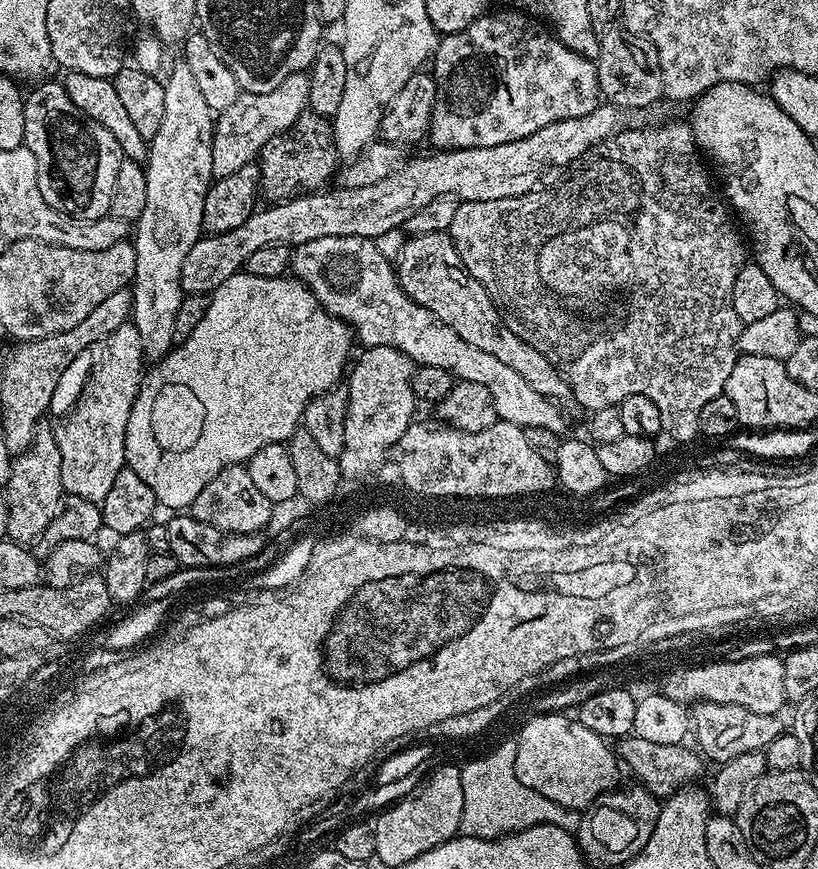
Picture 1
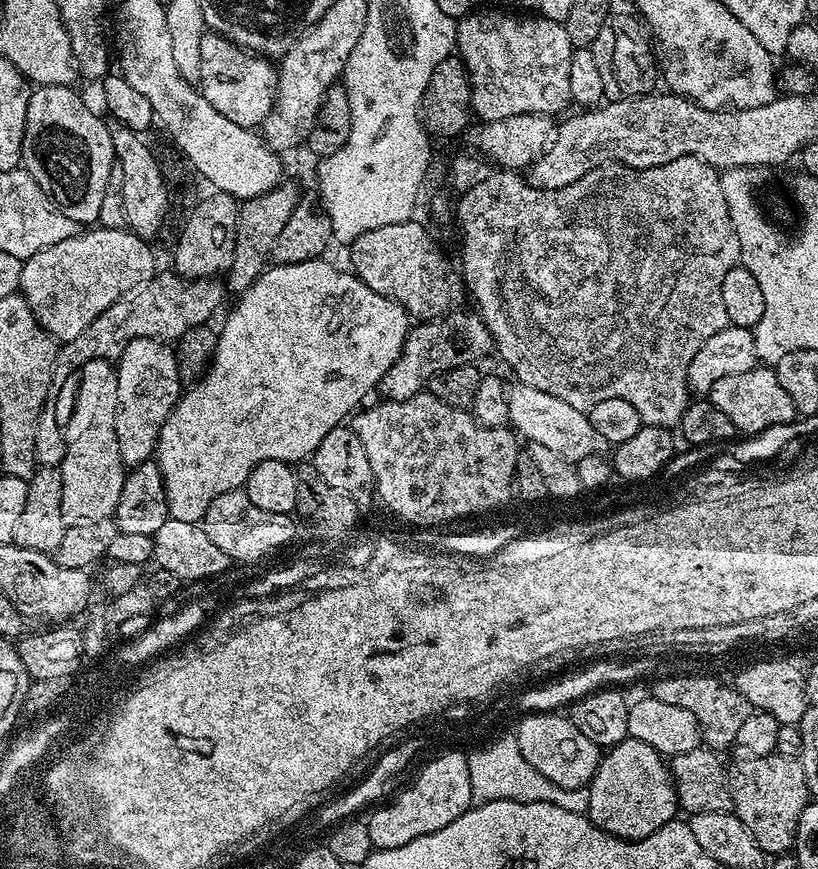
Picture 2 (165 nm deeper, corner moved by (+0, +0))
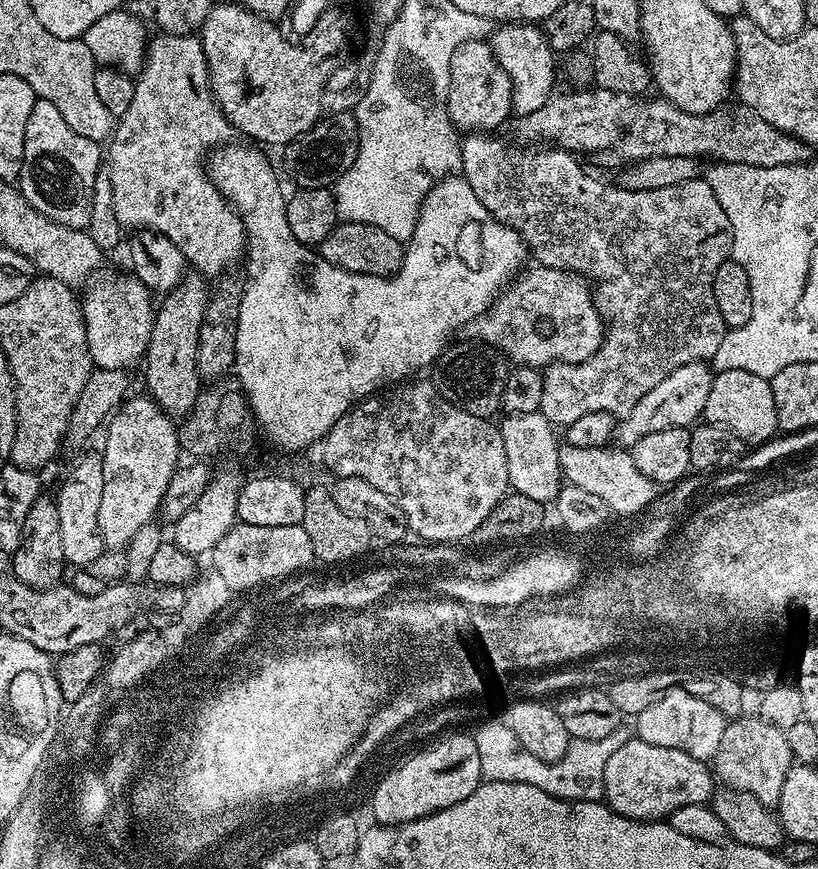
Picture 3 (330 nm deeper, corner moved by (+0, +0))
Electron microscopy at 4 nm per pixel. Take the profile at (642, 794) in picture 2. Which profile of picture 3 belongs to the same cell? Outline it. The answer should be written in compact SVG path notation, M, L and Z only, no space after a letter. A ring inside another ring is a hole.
M629 738L606 762L603 803L631 820L667 821L682 806L708 804L713 791L713 769L682 750L670 750L670 746L650 746L650 742Z

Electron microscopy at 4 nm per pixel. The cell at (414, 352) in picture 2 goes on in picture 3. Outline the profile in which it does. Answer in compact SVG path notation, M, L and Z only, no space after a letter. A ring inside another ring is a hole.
M532 266L532 269L530 269L529 272L527 272L527 270L521 271L519 275L517 275L516 279L513 280L512 283L492 301L492 305L470 321L466 328L467 331L473 332L469 333L471 333L479 343L489 344L491 348L497 348L501 354L508 357L509 361L511 361L513 365L519 366L521 364L525 364L531 368L538 368L541 370L547 368L549 364L581 364L582 362L586 362L602 346L604 333L606 331L604 318L600 315L600 311L596 309L594 292L590 287L589 281L576 272L567 272L566 270L546 268L543 266Z

